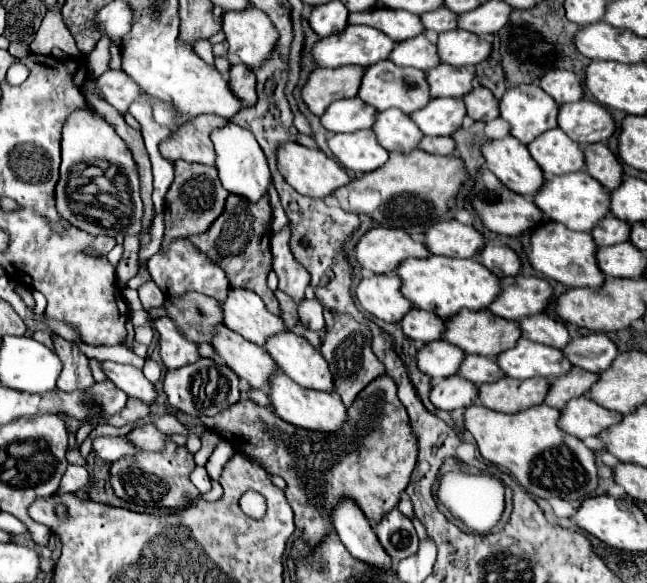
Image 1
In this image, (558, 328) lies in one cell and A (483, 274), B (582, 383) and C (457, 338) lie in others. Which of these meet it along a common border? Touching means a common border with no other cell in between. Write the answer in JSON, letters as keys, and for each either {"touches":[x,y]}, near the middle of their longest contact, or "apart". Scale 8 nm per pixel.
{"A":"apart","B":"apart","C":{"touches":[519,328]}}

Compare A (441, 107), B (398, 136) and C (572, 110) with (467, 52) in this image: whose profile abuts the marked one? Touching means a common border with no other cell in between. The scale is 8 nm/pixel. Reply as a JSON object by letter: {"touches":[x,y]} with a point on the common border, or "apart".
{"A":"apart","B":"apart","C":"apart"}

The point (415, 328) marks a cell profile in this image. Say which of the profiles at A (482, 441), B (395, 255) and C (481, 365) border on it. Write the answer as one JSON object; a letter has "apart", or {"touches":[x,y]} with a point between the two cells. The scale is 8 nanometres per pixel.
{"A":"apart","B":"apart","C":"apart"}

